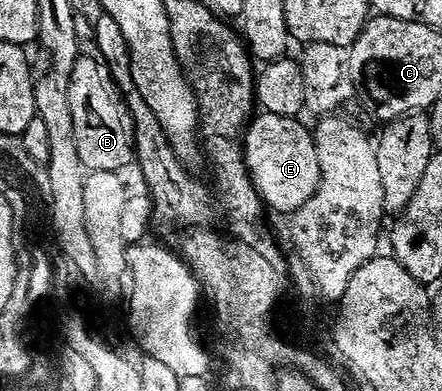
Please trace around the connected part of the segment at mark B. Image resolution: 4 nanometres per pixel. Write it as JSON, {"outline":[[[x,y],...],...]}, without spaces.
{"outline":[[[79,55],[69,82],[69,111],[73,113],[73,138],[84,169],[119,172],[135,157],[134,121],[118,84],[101,58]]]}

